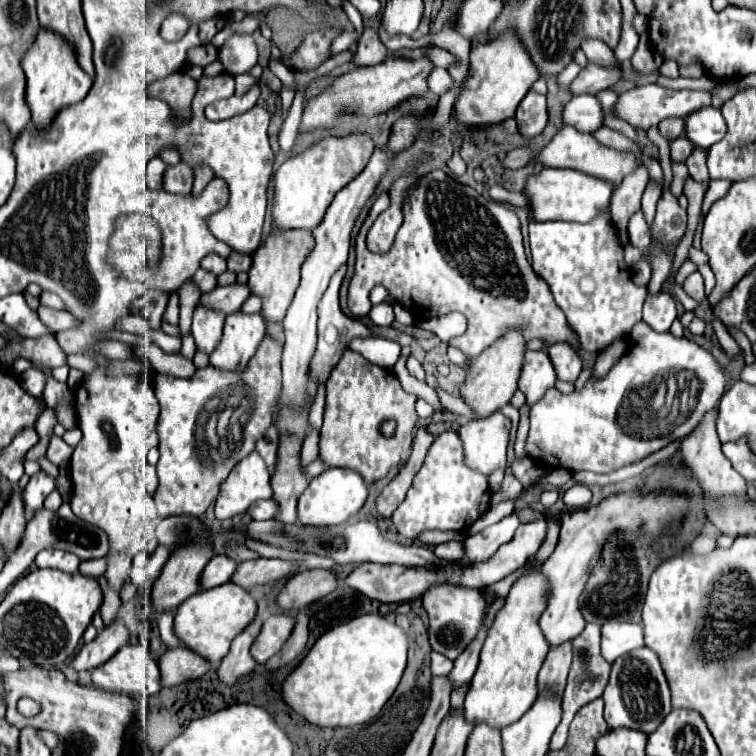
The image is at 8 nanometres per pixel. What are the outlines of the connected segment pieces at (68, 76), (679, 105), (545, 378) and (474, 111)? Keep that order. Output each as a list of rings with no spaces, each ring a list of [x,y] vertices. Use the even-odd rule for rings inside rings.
[[[38,29],[34,43],[28,47],[20,63],[28,79],[26,99],[32,111],[32,123],[40,131],[46,131],[50,127],[54,115],[60,109],[82,101],[92,87],[92,77],[76,63],[76,49],[62,35],[56,35],[50,29]]]
[[[646,85],[646,87],[634,87],[630,91],[624,91],[618,95],[618,101],[614,105],[614,115],[626,123],[630,123],[634,129],[648,131],[650,127],[658,125],[666,117],[686,117],[692,111],[698,111],[700,107],[710,105],[710,93],[708,91],[674,91],[664,89],[658,85]]]
[[[540,349],[540,351],[526,351],[524,353],[524,367],[520,371],[518,379],[518,389],[526,395],[526,405],[532,407],[540,395],[548,387],[554,387],[556,383],[556,371],[550,361],[550,357]]]
[[[506,31],[488,45],[474,47],[470,53],[470,77],[454,103],[454,119],[464,127],[480,127],[484,123],[500,123],[500,119],[512,119],[518,103],[530,91],[532,83],[540,77],[536,65],[528,57],[512,31]]]

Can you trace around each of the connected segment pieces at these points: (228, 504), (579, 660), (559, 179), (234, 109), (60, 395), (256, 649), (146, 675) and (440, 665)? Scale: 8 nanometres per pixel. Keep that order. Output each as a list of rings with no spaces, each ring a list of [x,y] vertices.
[[[252,451],[248,457],[244,457],[228,475],[224,483],[220,483],[220,491],[216,497],[216,517],[218,519],[230,519],[234,515],[244,513],[254,501],[268,499],[272,495],[270,489],[270,473]]]
[[[588,623],[586,629],[576,637],[572,639],[572,645],[574,645],[574,659],[572,659],[572,667],[570,667],[570,675],[568,675],[568,683],[566,683],[566,689],[564,689],[564,701],[562,701],[562,721],[560,725],[556,727],[554,735],[552,735],[552,741],[550,741],[550,749],[562,749],[564,743],[566,743],[566,737],[568,737],[568,727],[572,723],[572,717],[576,715],[576,711],[602,697],[604,693],[604,687],[608,683],[608,675],[610,675],[610,663],[602,659],[600,655],[600,625],[596,623]]]
[[[544,167],[538,175],[528,177],[524,185],[524,195],[530,199],[530,219],[534,221],[588,223],[590,219],[608,209],[612,197],[612,185],[580,171]]]
[[[252,85],[252,89],[250,89],[244,97],[230,97],[230,99],[218,101],[218,103],[214,103],[214,105],[208,105],[208,107],[206,107],[206,117],[208,117],[210,121],[222,121],[222,119],[240,115],[240,113],[244,113],[244,111],[248,111],[250,107],[256,105],[258,95],[260,95],[258,85]]]
[[[32,363],[34,369],[42,369],[42,373],[48,375],[48,381],[46,381],[46,387],[44,387],[44,401],[48,407],[54,407],[56,401],[64,401],[64,403],[72,403],[72,397],[70,397],[70,389],[68,385],[60,385],[56,383],[56,379],[52,377],[52,369],[50,367],[38,367],[38,363]]]
[[[270,615],[262,625],[260,635],[256,637],[256,643],[252,643],[252,657],[256,663],[266,663],[272,655],[276,655],[292,629],[294,619],[290,615]]]
[[[124,645],[104,667],[96,667],[90,675],[92,683],[104,691],[124,695],[156,695],[160,691],[158,665],[142,645]]]
[[[432,651],[432,675],[448,675],[452,671],[452,661],[436,651]]]

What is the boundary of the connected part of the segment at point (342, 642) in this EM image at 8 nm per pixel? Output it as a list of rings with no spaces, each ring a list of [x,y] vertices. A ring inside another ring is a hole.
[[[360,615],[328,629],[282,683],[282,699],[316,727],[352,727],[372,721],[392,697],[406,667],[406,633],[380,615]]]

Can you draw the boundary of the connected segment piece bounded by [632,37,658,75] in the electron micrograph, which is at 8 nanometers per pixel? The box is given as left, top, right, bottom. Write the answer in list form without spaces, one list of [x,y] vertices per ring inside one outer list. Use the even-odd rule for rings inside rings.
[[[642,37],[642,43],[640,43],[638,51],[636,51],[634,57],[632,57],[632,69],[634,69],[636,73],[642,73],[642,75],[654,73],[654,71],[658,69],[656,63],[654,63],[654,59],[652,59],[652,49],[650,49],[646,37]]]

